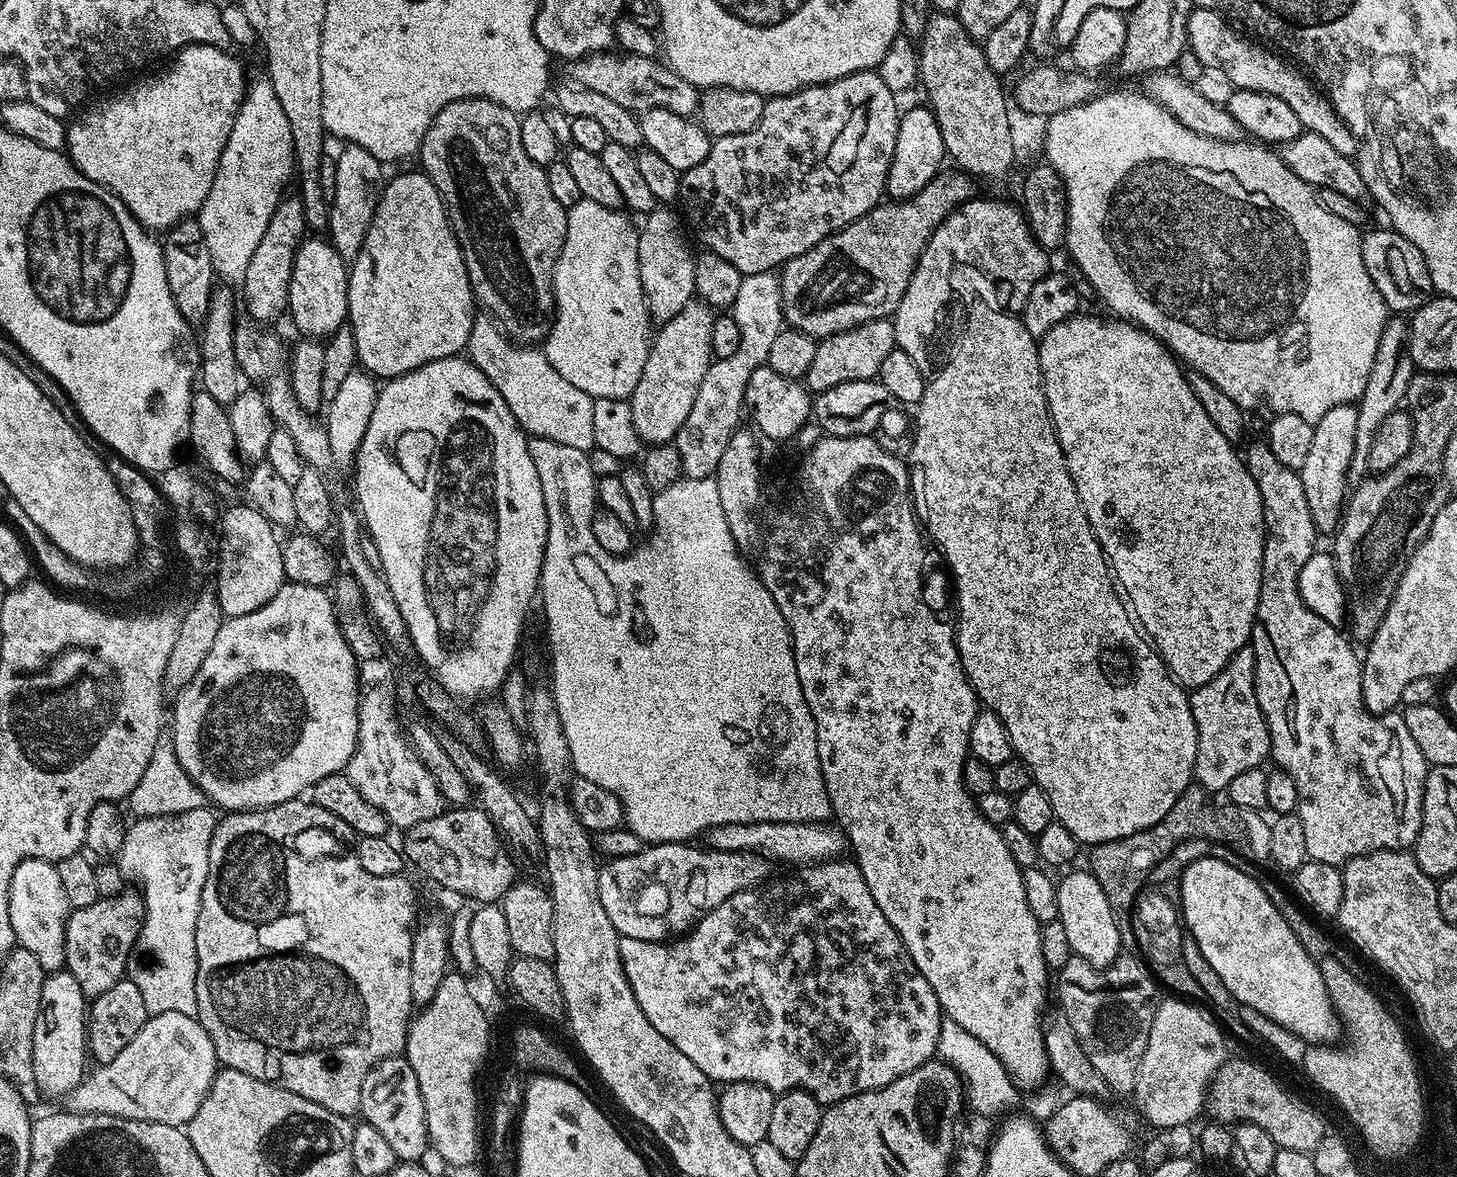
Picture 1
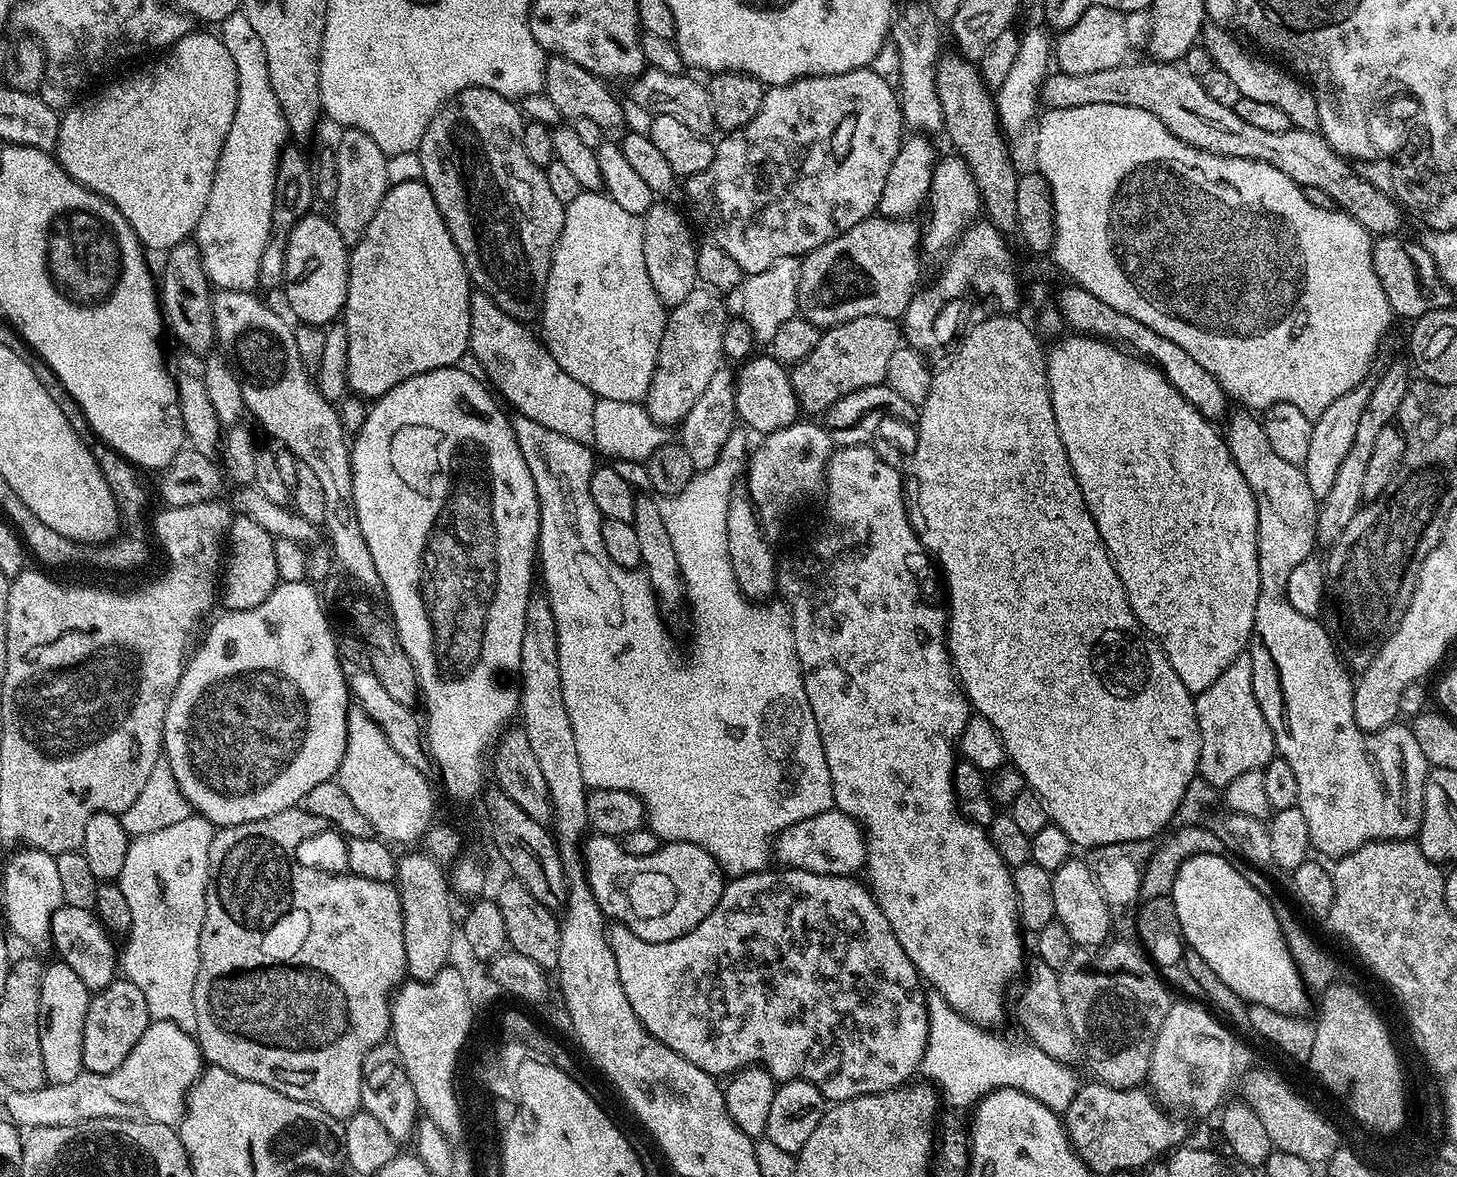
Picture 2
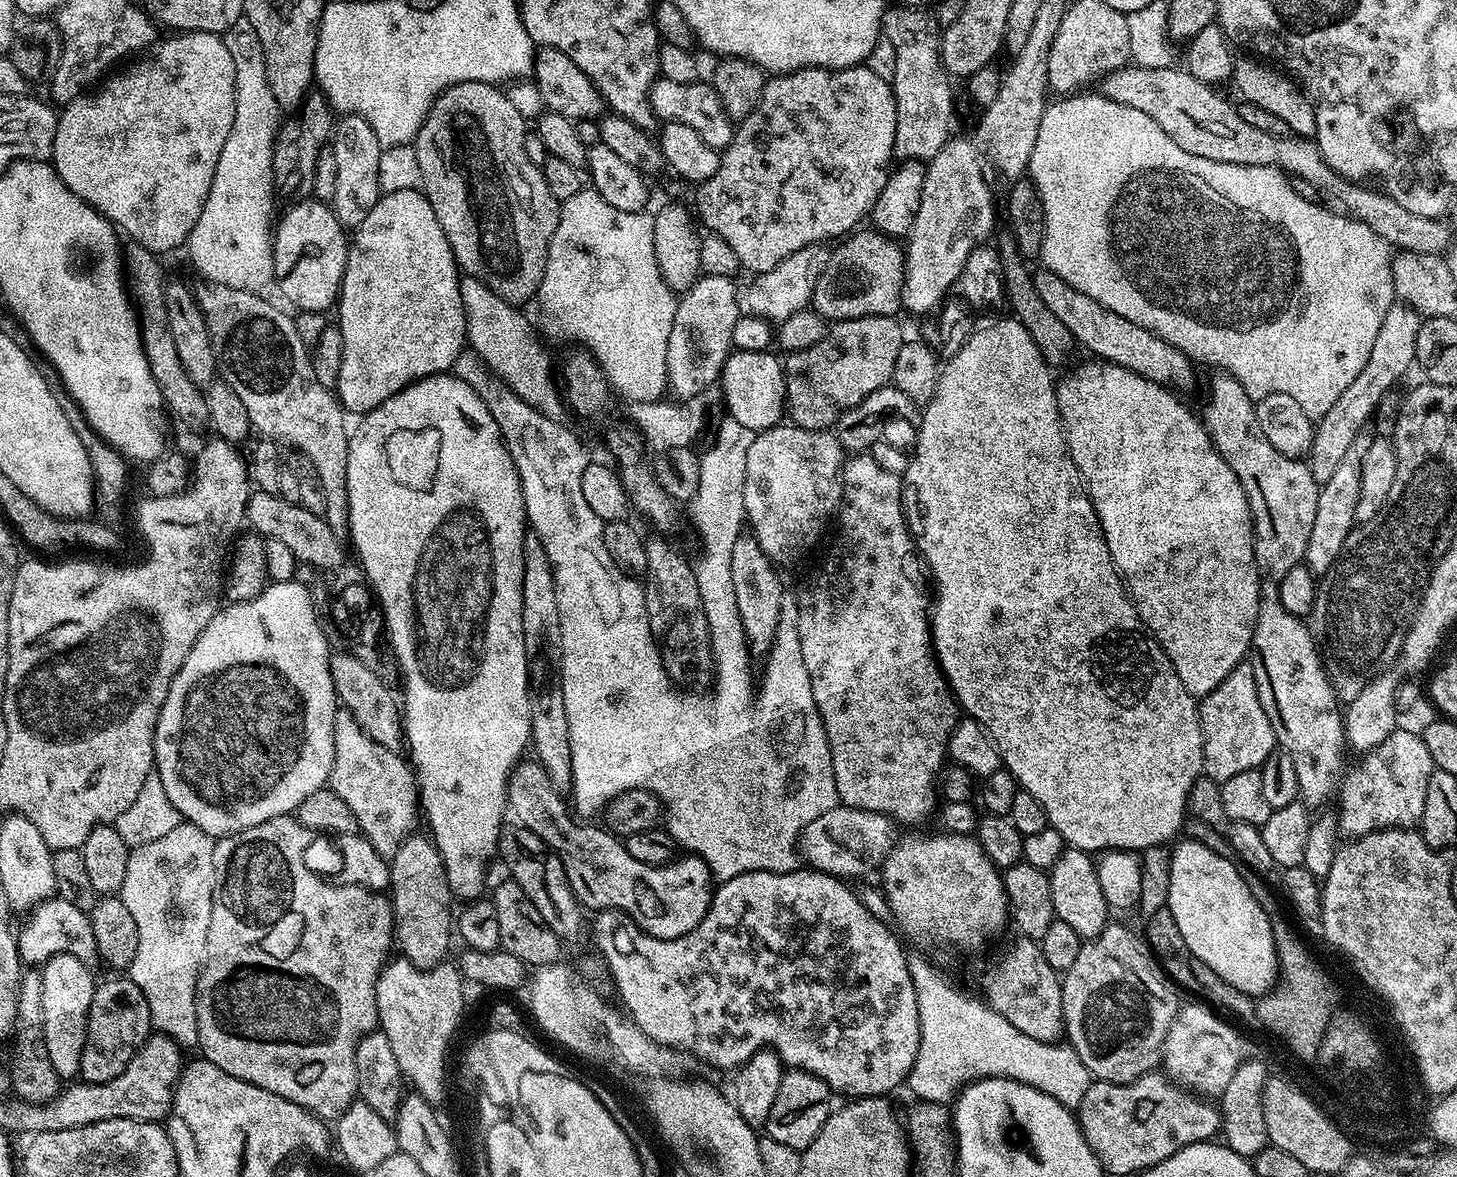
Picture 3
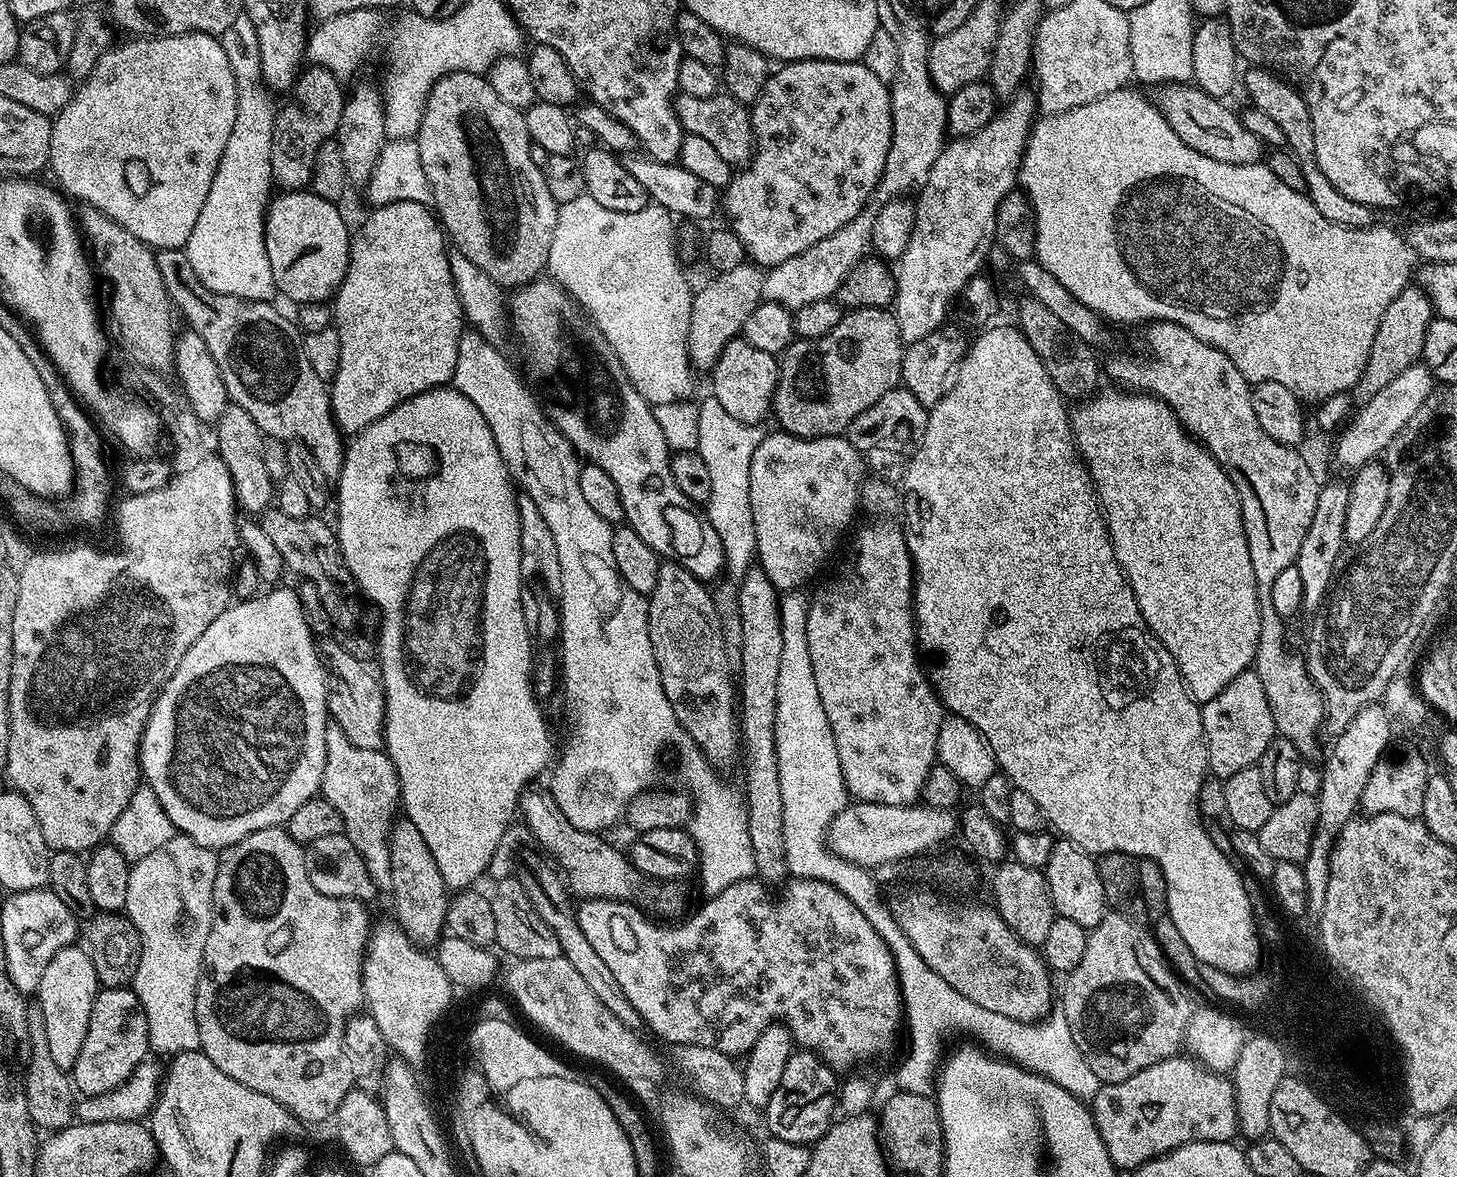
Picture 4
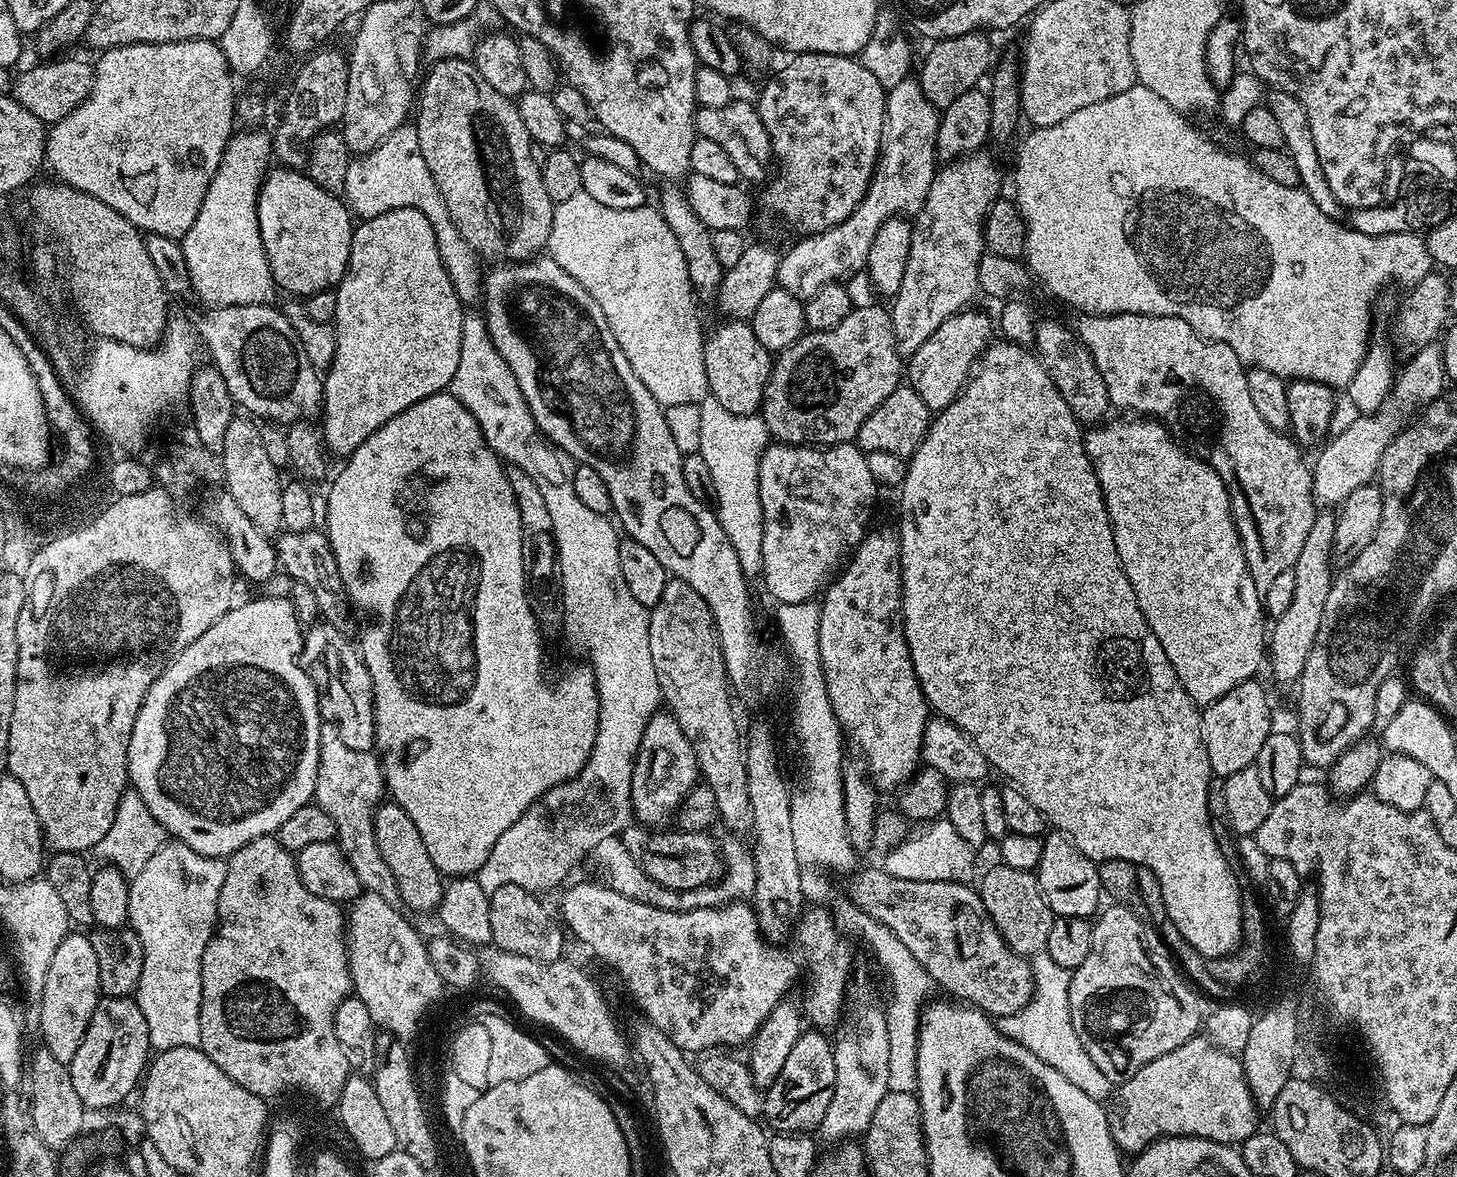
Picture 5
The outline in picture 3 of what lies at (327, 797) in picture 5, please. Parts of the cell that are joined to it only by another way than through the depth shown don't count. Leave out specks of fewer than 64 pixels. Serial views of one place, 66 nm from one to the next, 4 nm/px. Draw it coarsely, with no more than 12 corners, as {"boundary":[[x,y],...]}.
{"boundary":[[336,714],[330,787],[385,858],[417,831],[400,752]]}

